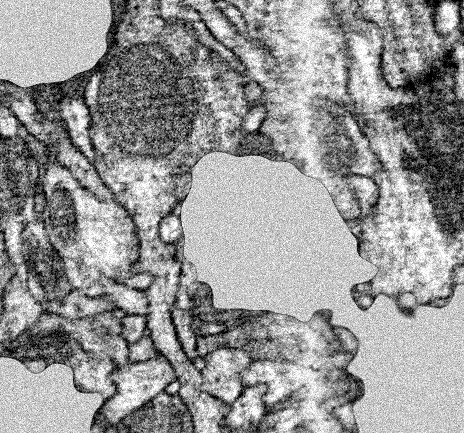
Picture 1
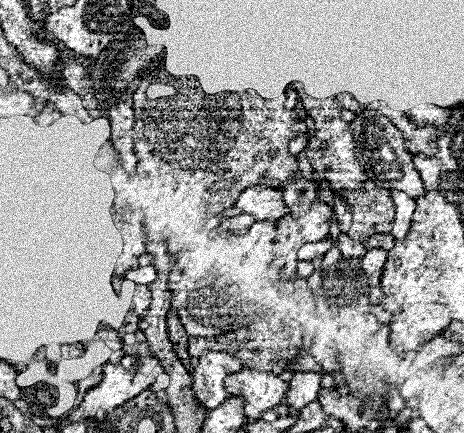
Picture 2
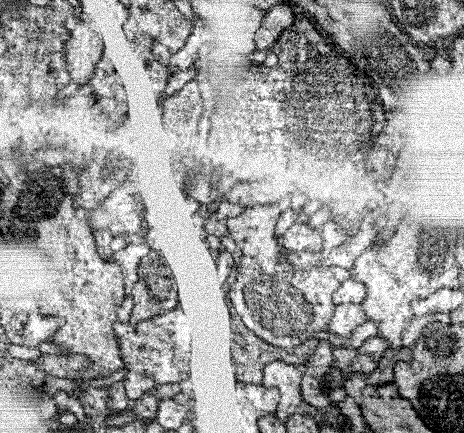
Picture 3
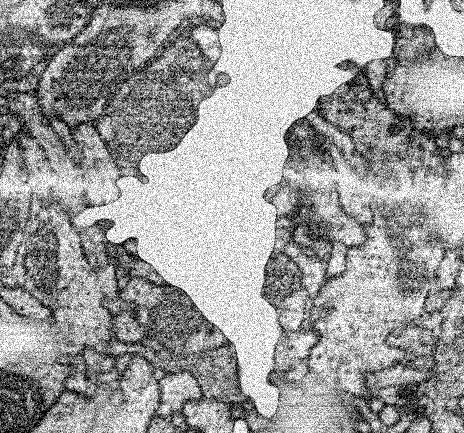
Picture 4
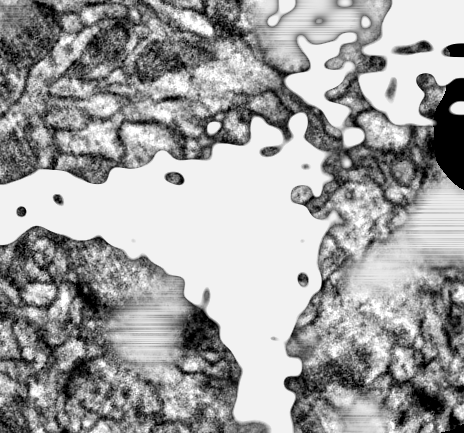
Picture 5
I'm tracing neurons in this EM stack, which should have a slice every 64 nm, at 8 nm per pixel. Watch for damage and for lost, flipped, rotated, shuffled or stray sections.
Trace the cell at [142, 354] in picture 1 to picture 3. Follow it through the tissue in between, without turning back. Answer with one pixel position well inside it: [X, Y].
[344, 358]

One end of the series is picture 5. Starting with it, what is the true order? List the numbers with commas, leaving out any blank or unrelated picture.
5, 4, 3, 2, 1

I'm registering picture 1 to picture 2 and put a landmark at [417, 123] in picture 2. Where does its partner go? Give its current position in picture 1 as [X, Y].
[370, 106]

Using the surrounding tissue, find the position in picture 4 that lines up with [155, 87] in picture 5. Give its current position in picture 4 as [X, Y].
[64, 241]

